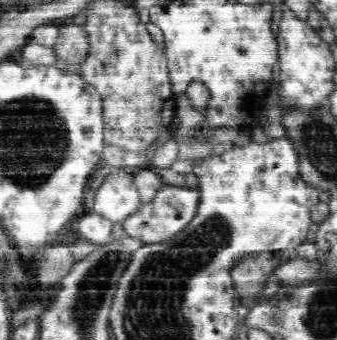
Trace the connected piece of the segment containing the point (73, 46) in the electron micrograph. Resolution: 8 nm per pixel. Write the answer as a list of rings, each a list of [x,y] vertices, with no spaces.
[[[72,23],[63,25],[53,49],[57,60],[66,61],[70,69],[78,67],[86,60],[90,49],[85,28]]]

